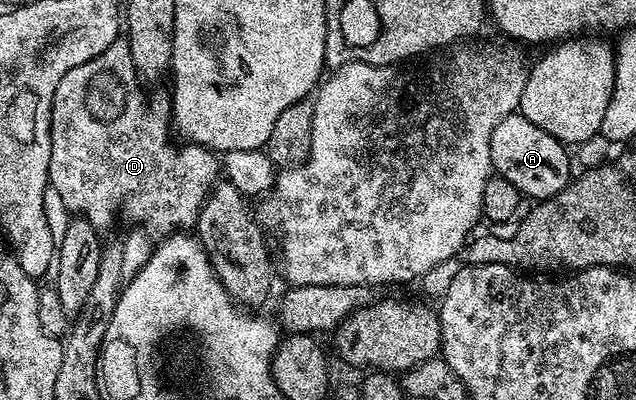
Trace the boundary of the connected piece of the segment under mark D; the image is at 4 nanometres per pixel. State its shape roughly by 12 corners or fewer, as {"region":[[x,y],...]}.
{"region":[[128,40],[71,67],[49,184],[98,231],[196,226],[218,154],[169,142]]}

